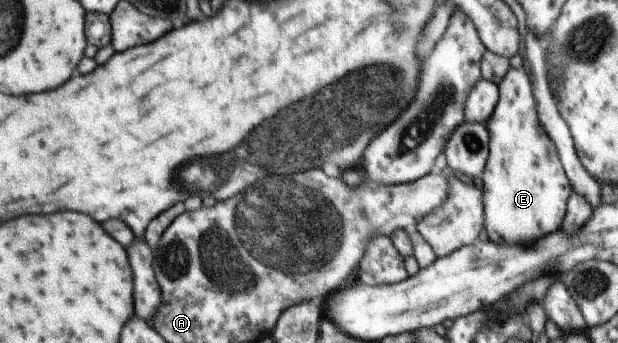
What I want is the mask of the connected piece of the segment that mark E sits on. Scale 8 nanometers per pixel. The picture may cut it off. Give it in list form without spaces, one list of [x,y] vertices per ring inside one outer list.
[[[510,67],[502,81],[497,84],[500,87],[497,108],[490,120],[485,122],[490,136],[489,155],[481,179],[484,186],[485,228],[492,242],[524,246],[524,242],[526,245],[534,244],[546,234],[558,232],[564,224],[564,214],[568,214],[569,200],[574,193],[568,175],[564,174],[565,167],[558,154],[557,145],[550,138],[537,113],[537,99],[532,92],[532,83],[523,68]]]

